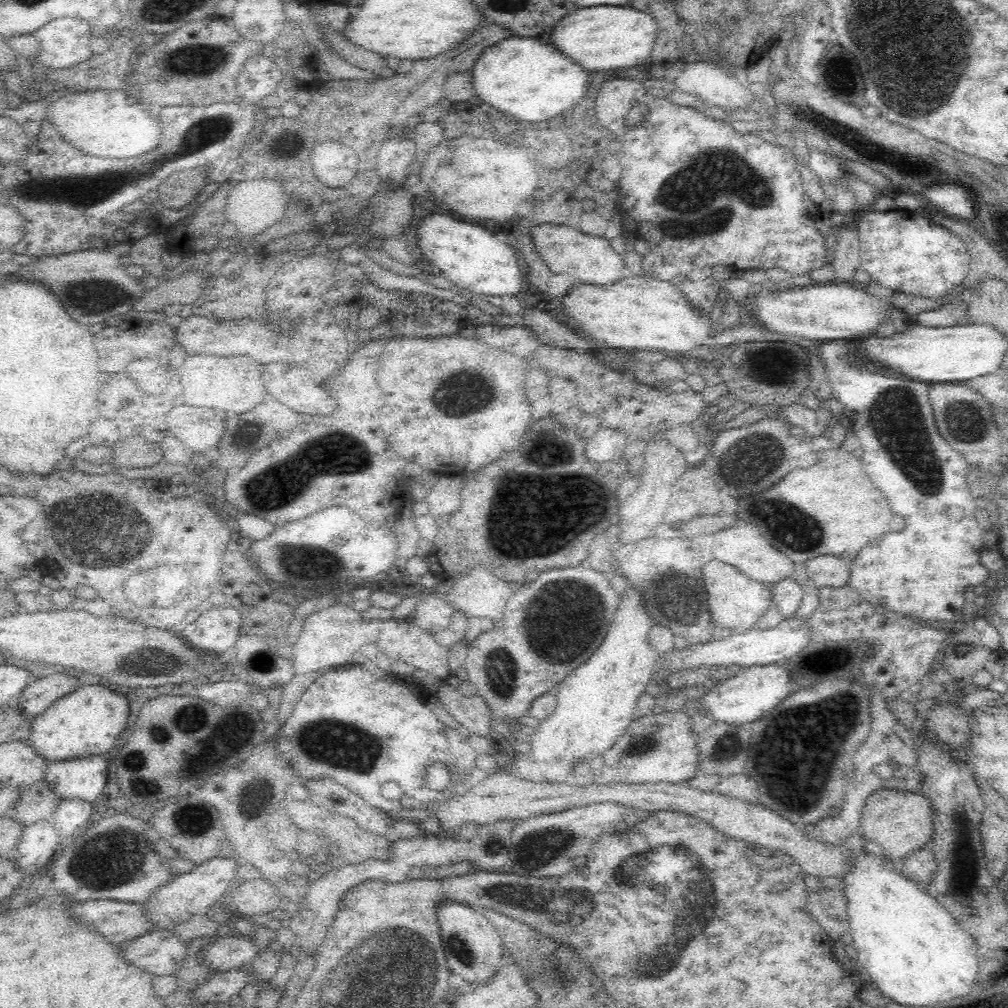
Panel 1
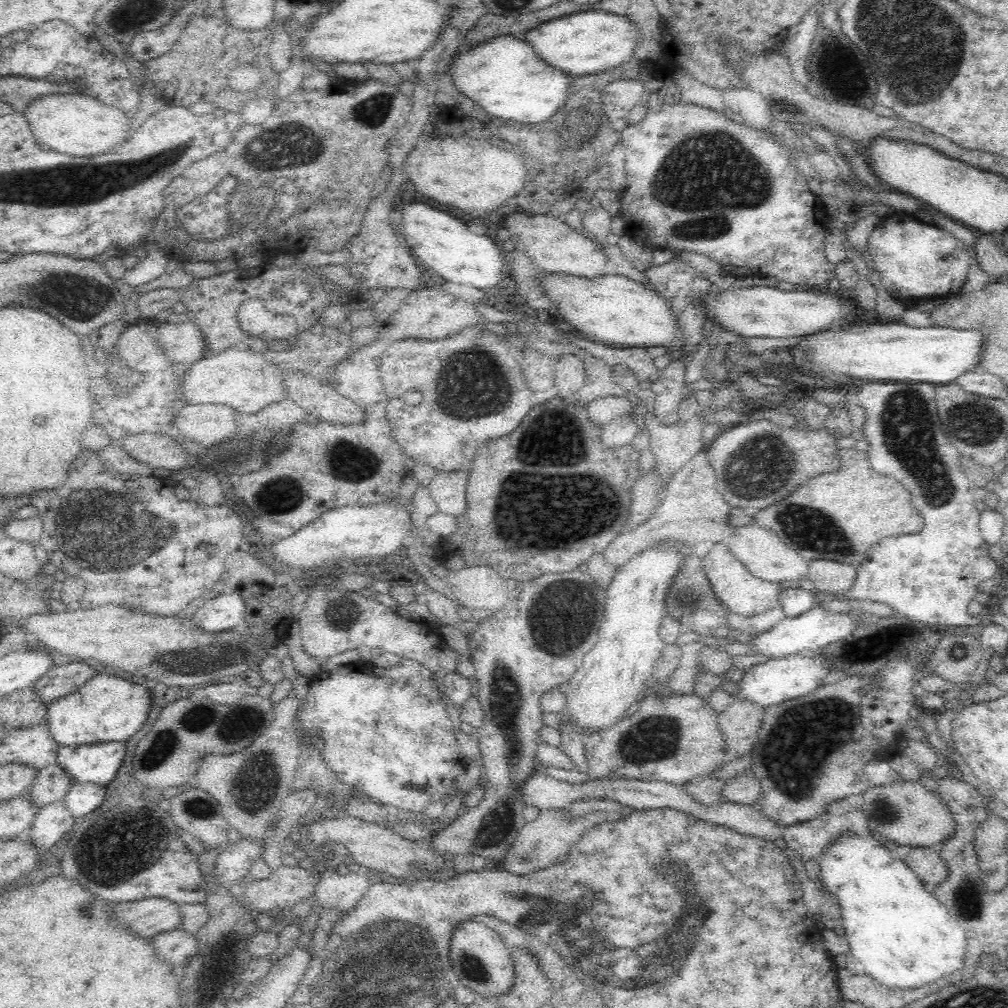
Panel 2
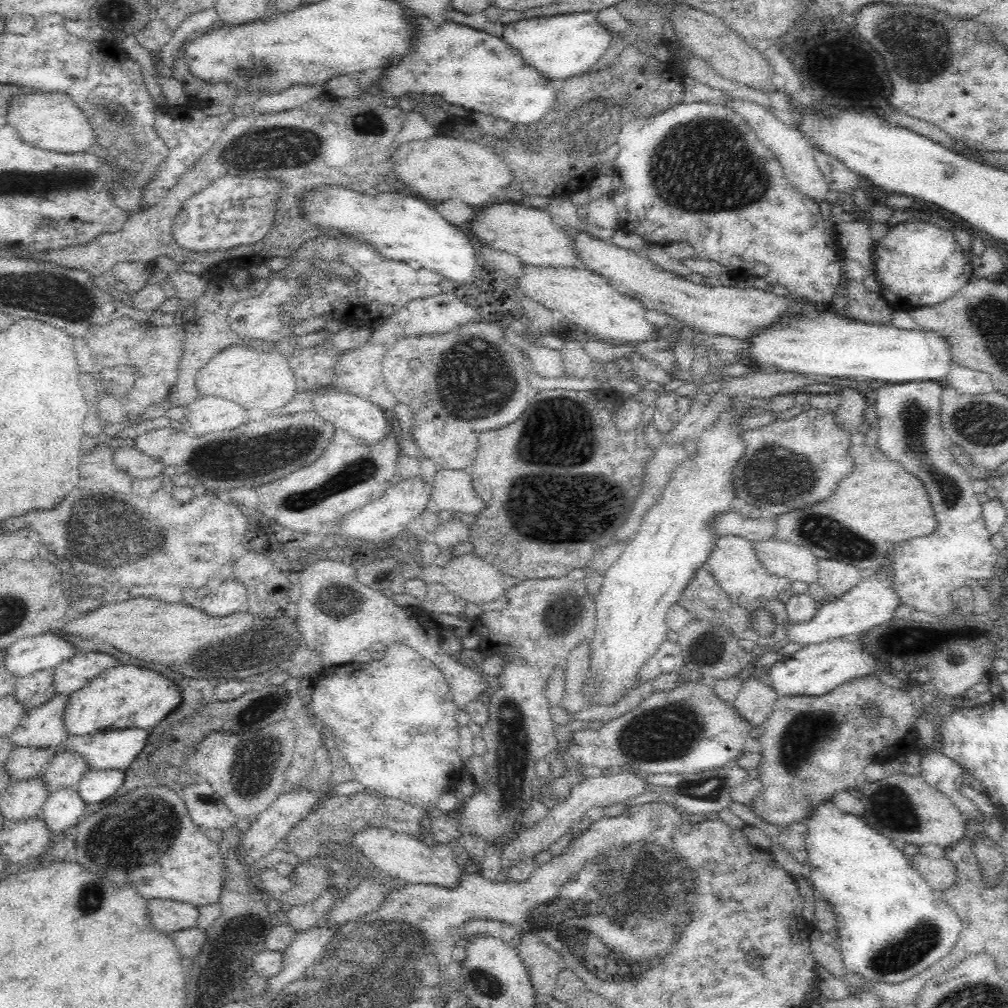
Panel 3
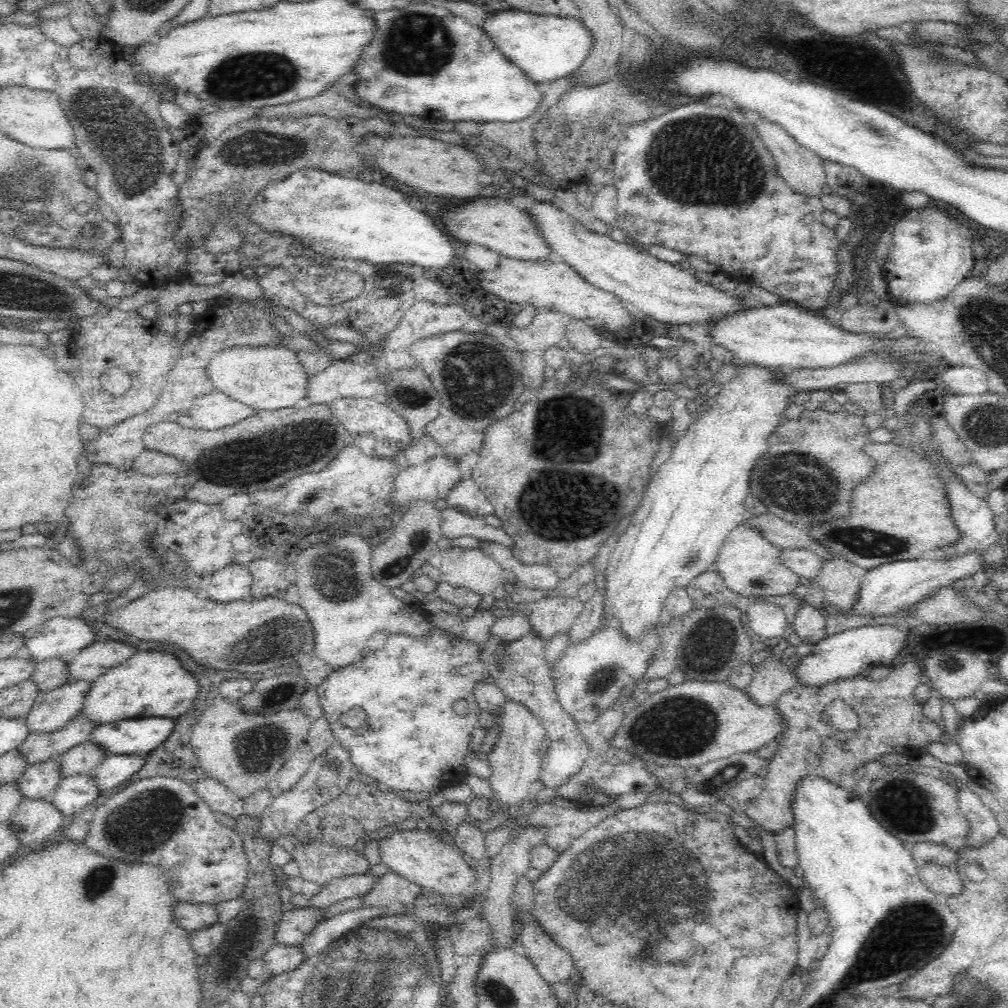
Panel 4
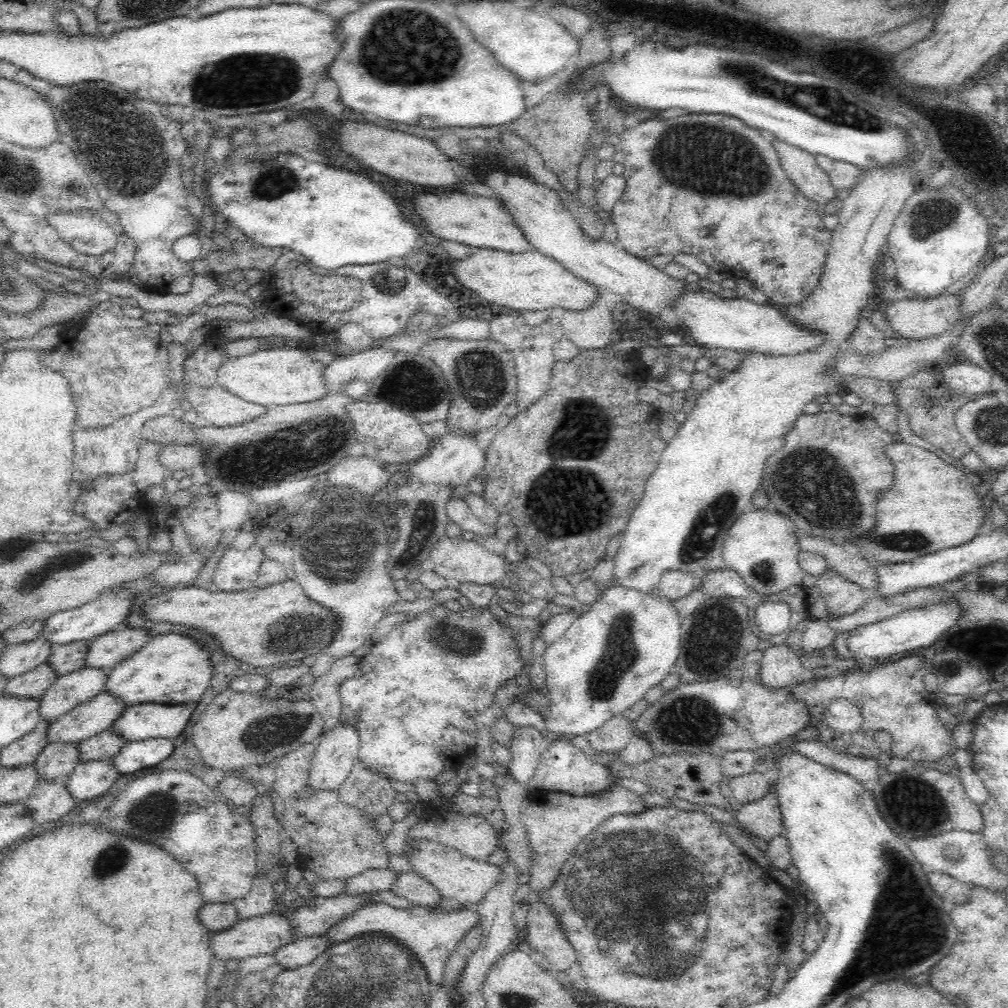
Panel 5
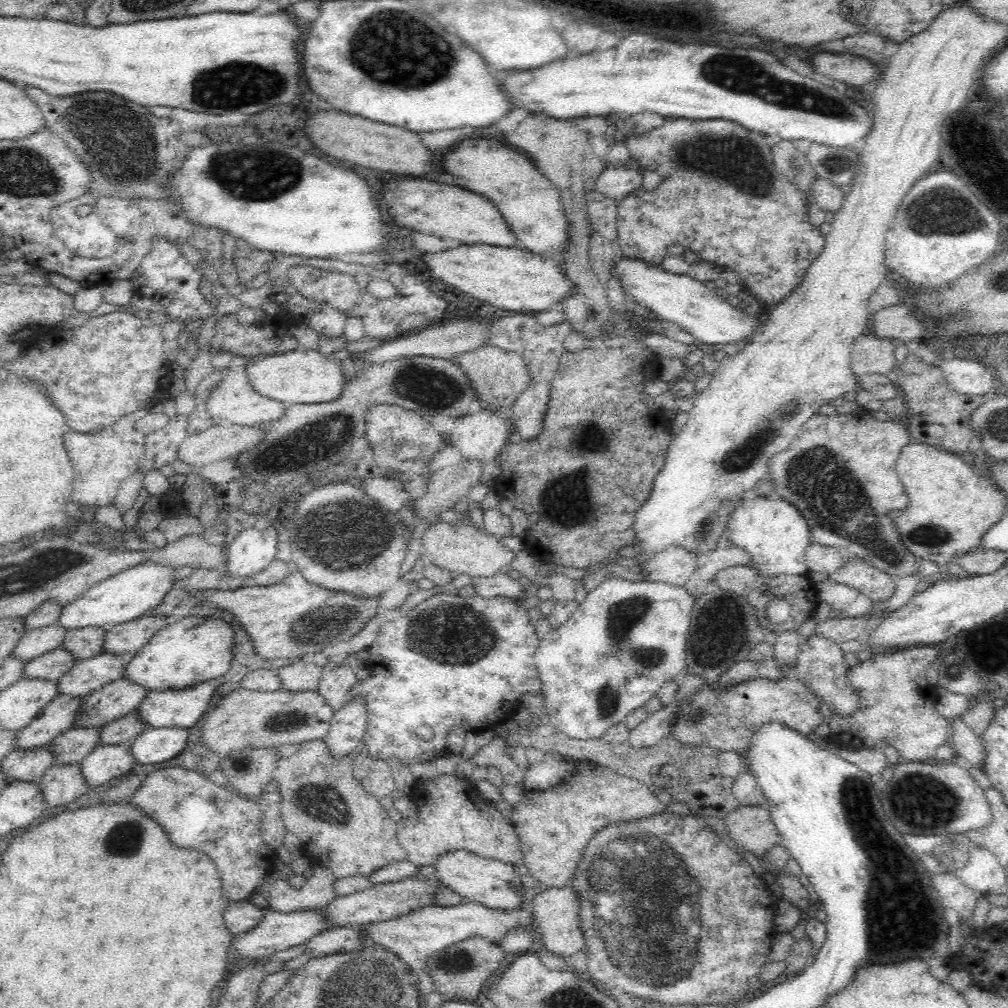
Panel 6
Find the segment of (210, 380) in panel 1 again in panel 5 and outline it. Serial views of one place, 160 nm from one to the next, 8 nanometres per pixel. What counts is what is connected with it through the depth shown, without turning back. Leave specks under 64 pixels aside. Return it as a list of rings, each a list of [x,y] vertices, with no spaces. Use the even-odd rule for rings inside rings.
[[[305,346],[274,347],[226,359],[218,368],[217,383],[248,402],[271,408],[280,404],[300,404],[322,398],[326,395],[322,370],[324,366],[306,353]]]

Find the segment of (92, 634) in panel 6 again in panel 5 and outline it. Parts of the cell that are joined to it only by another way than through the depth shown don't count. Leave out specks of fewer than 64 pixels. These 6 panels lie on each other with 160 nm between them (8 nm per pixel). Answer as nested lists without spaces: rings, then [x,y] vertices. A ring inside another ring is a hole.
[[[74,642],[74,644],[54,644],[46,660],[59,677],[76,672],[84,667],[84,658],[90,642]]]

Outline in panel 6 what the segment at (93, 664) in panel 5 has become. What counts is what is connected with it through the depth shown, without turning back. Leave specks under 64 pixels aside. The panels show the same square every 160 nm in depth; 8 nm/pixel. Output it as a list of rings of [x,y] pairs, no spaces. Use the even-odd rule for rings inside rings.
[[[145,614],[128,622],[109,626],[105,632],[101,652],[132,656],[169,622],[164,616]]]

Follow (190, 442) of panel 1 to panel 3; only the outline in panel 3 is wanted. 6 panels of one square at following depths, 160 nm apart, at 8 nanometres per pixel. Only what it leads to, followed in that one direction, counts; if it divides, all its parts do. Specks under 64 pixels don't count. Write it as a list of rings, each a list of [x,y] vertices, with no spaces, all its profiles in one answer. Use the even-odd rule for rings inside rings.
[[[204,396],[186,406],[183,421],[192,436],[232,430],[248,422],[248,412],[224,398]]]

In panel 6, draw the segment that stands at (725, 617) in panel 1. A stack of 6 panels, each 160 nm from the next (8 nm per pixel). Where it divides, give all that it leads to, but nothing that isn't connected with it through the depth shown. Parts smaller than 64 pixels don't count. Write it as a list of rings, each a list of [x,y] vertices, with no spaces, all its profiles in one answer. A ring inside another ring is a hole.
[[[749,495],[730,514],[724,539],[732,547],[746,551],[751,557],[749,568],[756,570],[763,578],[808,575],[805,557],[812,543],[811,533],[802,514],[786,500]]]

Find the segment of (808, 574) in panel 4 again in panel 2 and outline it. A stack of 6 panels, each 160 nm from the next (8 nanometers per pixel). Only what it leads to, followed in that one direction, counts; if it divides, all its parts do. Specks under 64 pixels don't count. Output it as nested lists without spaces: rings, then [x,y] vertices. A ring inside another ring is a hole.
[[[748,524],[744,528],[734,530],[730,542],[728,542],[730,552],[754,577],[766,582],[779,583],[781,585],[797,584],[801,579],[808,576],[809,562],[803,560],[794,549],[786,547],[768,530]]]

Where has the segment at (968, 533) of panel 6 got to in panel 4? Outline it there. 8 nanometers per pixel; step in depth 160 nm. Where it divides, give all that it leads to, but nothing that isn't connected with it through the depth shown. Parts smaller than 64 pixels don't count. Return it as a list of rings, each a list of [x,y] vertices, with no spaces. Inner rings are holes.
[[[868,443],[862,446],[862,451],[874,460],[876,470],[870,478],[858,484],[852,492],[852,506],[850,516],[844,520],[832,520],[828,523],[819,523],[810,528],[810,537],[814,538],[833,557],[840,557],[848,563],[872,569],[882,564],[898,560],[932,560],[942,557],[942,549],[952,547],[960,539],[952,518],[946,494],[942,490],[942,477],[936,472],[936,467],[908,447],[896,443]]]

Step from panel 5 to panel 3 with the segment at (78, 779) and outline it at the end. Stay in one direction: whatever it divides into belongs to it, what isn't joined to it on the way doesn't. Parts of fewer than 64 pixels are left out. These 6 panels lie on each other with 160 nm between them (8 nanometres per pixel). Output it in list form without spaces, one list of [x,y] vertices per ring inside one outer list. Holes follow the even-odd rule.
[[[75,787],[61,788],[49,793],[46,802],[42,806],[40,819],[46,823],[52,838],[60,834],[64,828],[78,822],[78,818],[84,814],[86,806],[80,799]]]

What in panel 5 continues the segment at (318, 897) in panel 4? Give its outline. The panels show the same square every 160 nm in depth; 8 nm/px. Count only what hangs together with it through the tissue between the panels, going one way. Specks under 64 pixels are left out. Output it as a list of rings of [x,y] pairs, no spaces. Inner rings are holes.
[[[388,868],[365,870],[356,876],[344,879],[344,888],[340,894],[357,895],[389,890],[392,882],[398,878],[398,874]]]

